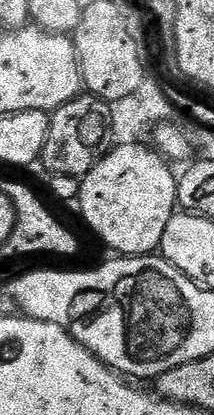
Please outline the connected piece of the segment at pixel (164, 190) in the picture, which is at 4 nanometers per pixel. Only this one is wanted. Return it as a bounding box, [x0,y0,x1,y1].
[78,142,177,257]

